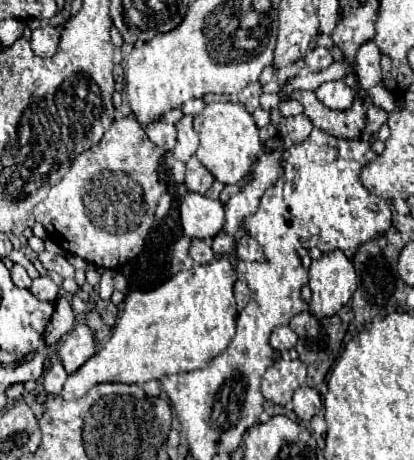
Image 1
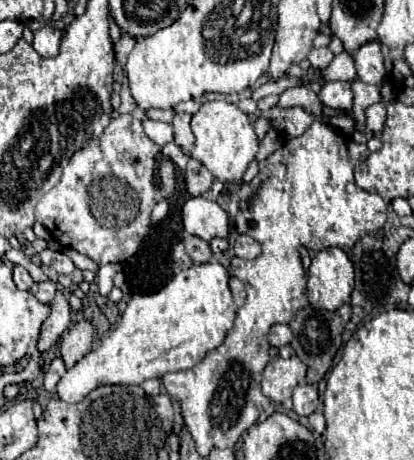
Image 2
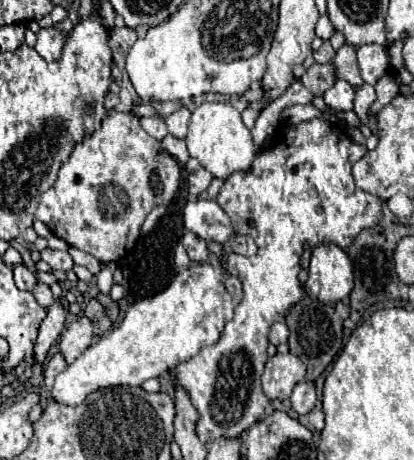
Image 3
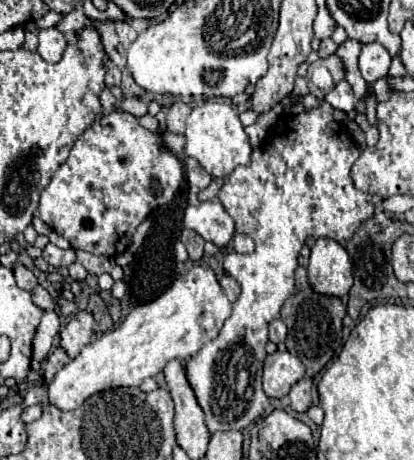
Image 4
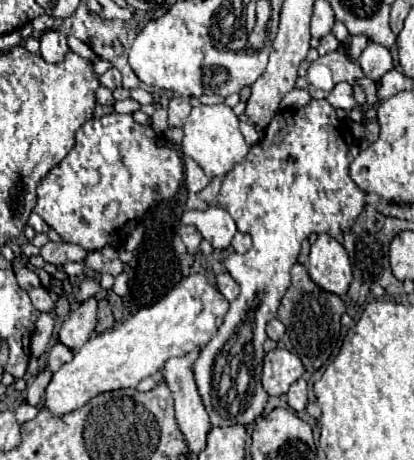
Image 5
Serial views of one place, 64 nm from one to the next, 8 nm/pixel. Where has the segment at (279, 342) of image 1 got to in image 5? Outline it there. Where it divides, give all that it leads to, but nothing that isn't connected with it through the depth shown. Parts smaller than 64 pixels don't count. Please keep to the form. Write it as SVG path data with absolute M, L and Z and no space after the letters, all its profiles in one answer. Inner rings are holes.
M272 318L272 320L268 322L268 336L270 336L272 340L280 340L280 338L284 336L284 332L286 332L286 328L284 328L284 324L282 324L278 318Z

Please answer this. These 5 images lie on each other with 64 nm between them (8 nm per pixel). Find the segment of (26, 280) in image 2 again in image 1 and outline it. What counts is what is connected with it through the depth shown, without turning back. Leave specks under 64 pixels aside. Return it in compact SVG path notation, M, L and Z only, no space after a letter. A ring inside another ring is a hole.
M14 264L14 268L12 268L12 282L14 282L18 288L30 288L30 284L32 284L28 272L26 272L20 264Z

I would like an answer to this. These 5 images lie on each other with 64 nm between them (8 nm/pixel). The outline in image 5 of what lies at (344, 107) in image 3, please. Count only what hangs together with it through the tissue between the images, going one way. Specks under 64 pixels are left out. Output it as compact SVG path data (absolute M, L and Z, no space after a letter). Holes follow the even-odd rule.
M338 82L334 86L334 90L328 94L326 98L334 108L344 108L344 110L352 110L356 106L354 102L354 94L352 94L352 86L348 82Z

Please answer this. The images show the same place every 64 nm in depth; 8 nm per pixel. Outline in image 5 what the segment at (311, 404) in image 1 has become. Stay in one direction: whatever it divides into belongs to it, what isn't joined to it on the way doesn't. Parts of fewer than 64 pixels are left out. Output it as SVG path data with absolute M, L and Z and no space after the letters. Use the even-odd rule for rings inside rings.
M300 378L300 380L296 380L292 386L290 386L290 390L288 390L288 404L290 404L290 408L294 408L296 412L300 412L300 410L304 410L306 408L306 380L304 378Z

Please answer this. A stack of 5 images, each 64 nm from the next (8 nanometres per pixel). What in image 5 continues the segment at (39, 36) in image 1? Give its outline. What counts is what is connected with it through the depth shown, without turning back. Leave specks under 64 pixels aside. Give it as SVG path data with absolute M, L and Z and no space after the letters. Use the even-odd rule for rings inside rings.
M52 30L52 32L46 32L40 40L40 52L42 52L42 58L46 62L62 62L64 56L68 54L68 42L66 42L66 36L58 30Z

